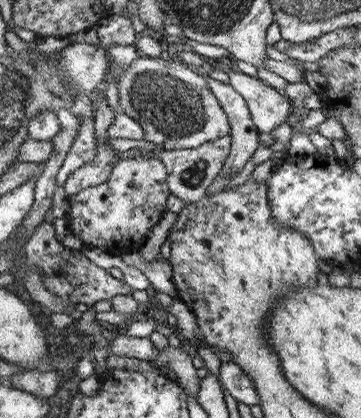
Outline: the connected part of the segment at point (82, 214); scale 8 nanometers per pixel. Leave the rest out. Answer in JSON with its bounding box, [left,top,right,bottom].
[67,158,171,252]

